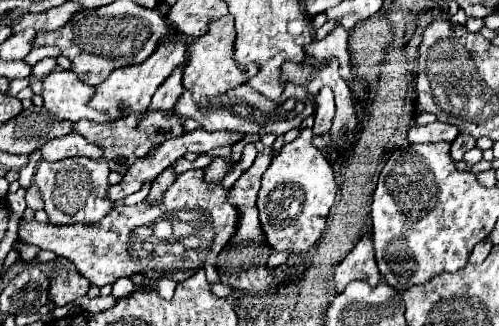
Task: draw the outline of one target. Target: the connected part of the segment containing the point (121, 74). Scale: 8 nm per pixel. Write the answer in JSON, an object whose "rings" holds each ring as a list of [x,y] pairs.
{"rings":[[[176,38],[172,42],[160,42],[156,52],[152,52],[144,62],[134,64],[134,66],[124,66],[124,68],[116,68],[98,88],[96,94],[90,102],[92,108],[102,110],[102,112],[110,112],[112,120],[118,116],[124,116],[122,110],[130,110],[130,112],[146,112],[146,108],[150,106],[152,94],[156,92],[156,88],[174,72],[174,68],[178,68],[182,62],[186,60],[186,40],[184,38]]]}

